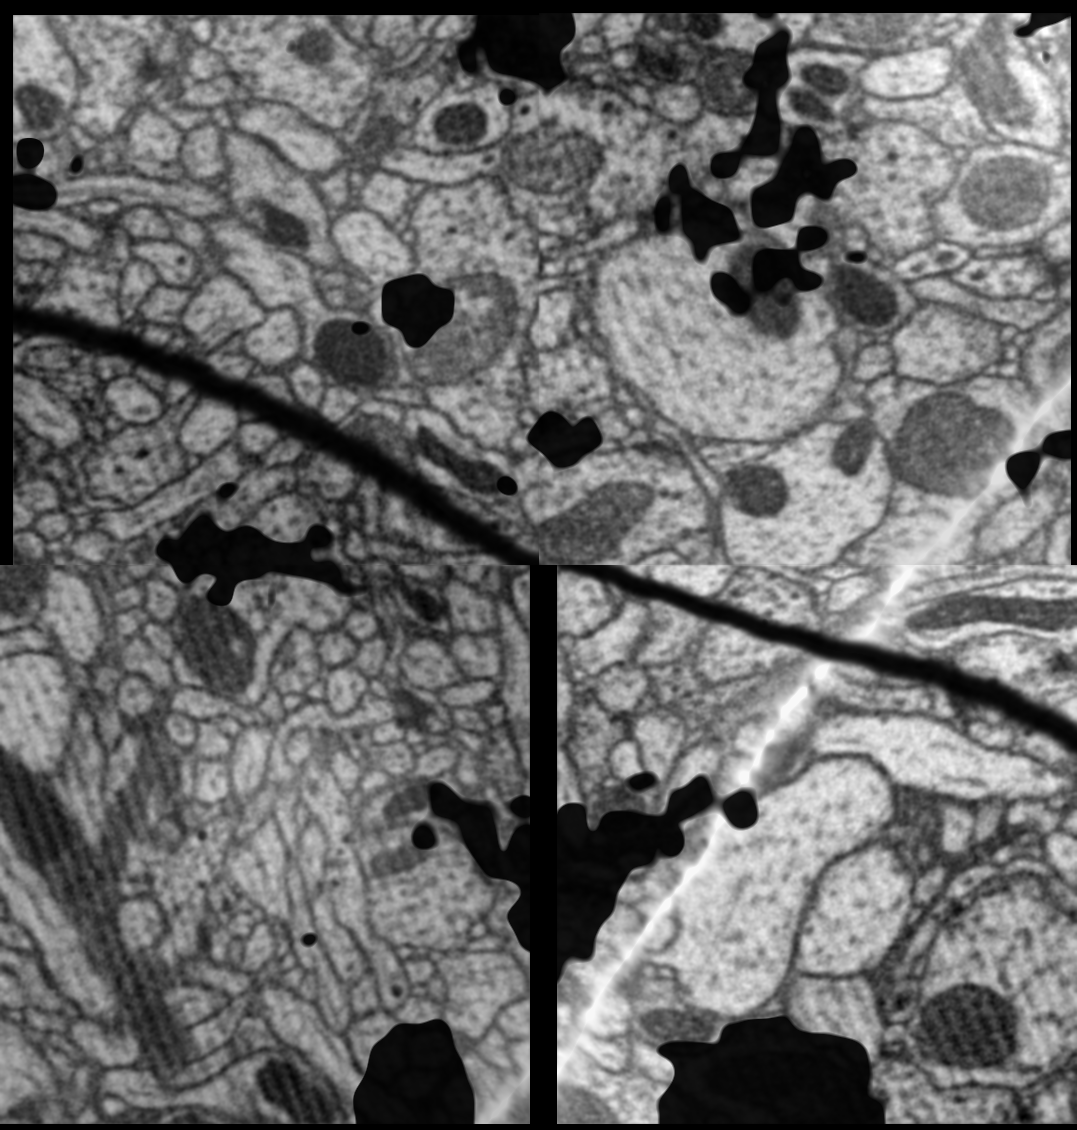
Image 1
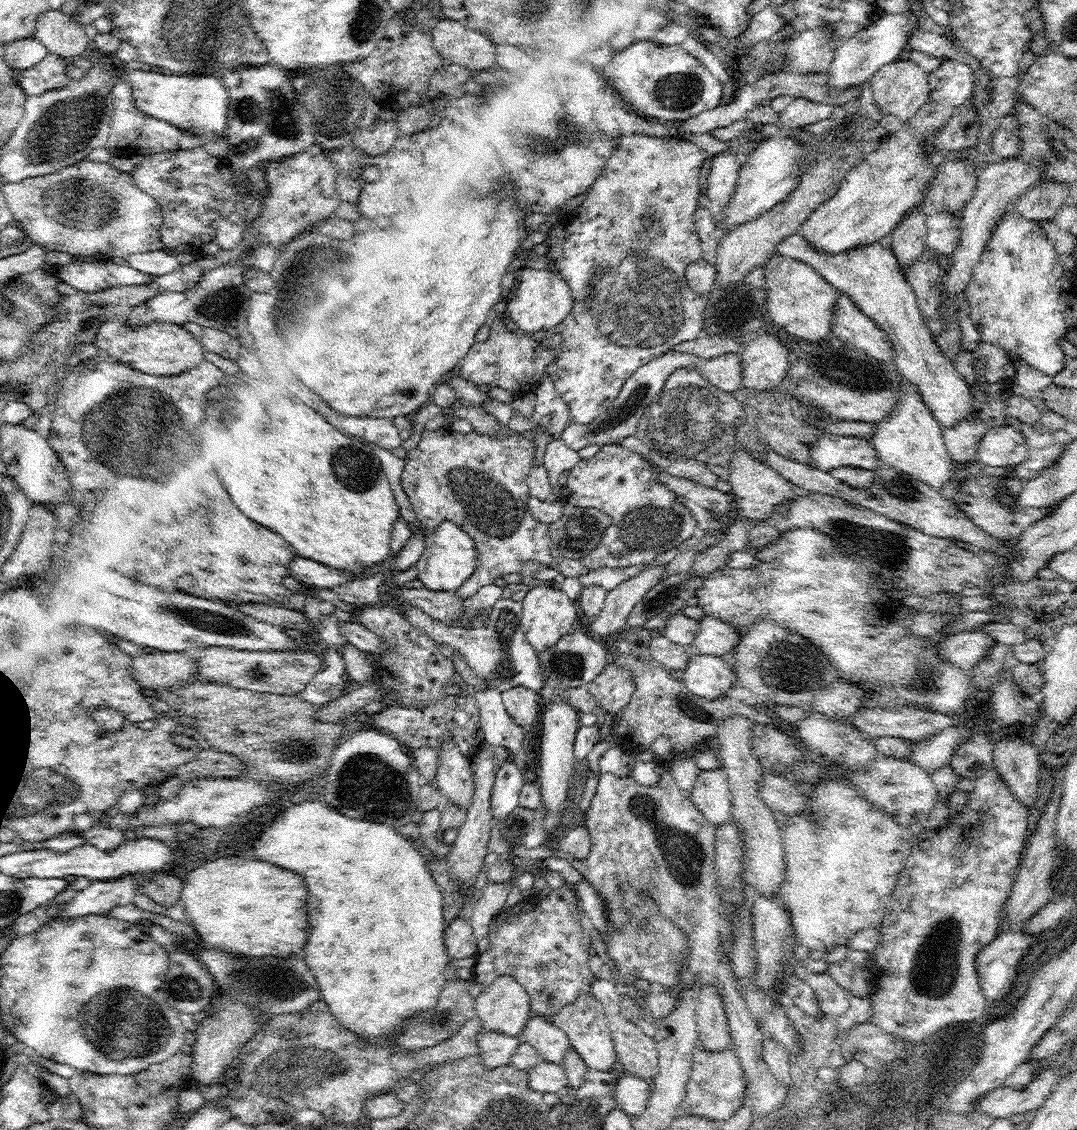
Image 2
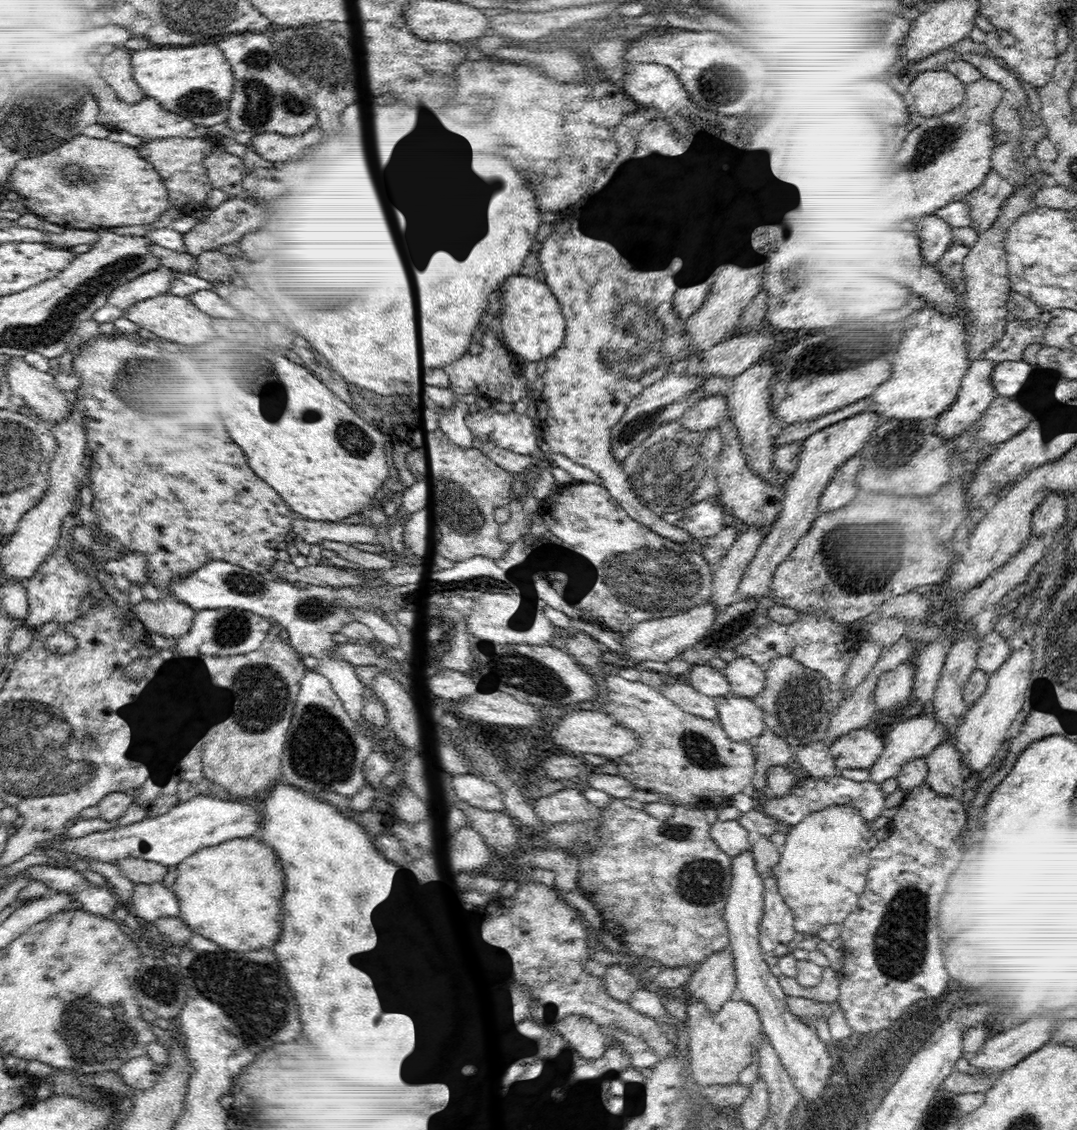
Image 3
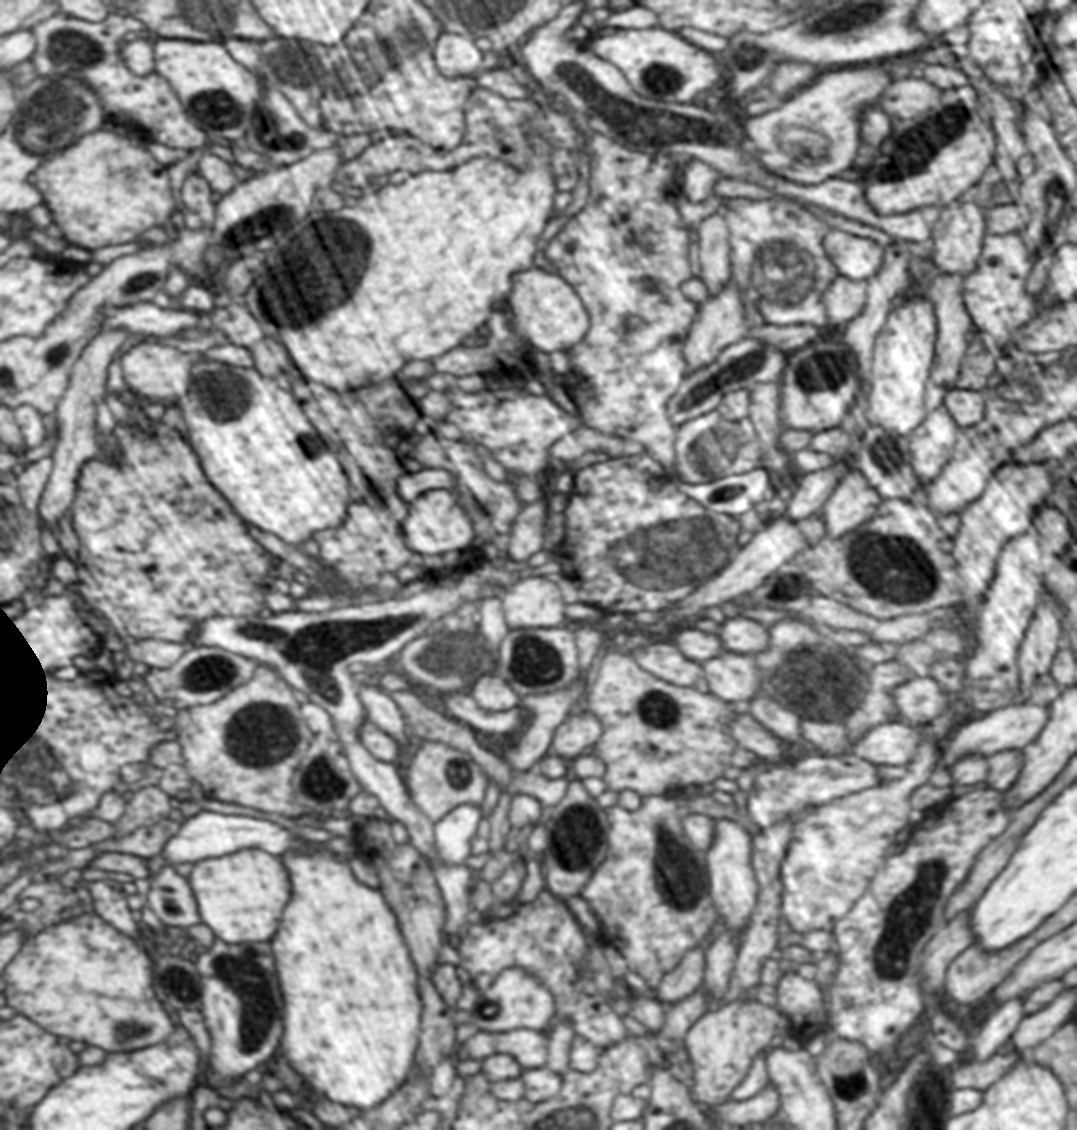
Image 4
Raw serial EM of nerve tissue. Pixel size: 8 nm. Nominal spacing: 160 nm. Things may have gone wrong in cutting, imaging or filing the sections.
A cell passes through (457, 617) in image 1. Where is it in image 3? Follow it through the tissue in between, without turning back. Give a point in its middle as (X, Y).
(658, 640)

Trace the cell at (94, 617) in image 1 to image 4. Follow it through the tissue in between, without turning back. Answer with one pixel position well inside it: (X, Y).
(1073, 716)

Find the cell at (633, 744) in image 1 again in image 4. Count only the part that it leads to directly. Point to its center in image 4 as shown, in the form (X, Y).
(455, 835)

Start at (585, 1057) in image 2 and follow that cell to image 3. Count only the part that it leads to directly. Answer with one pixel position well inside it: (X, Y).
(581, 1032)

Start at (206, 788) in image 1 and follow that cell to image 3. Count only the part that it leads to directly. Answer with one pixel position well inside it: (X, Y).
(808, 796)

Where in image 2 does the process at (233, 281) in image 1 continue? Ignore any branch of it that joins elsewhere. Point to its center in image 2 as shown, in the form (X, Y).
(874, 280)

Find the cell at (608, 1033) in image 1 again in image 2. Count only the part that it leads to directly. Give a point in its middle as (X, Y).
(503, 1006)

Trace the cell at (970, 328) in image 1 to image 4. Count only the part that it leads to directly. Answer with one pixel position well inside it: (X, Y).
(159, 371)

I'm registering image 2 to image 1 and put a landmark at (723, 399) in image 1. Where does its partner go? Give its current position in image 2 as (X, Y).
(367, 377)

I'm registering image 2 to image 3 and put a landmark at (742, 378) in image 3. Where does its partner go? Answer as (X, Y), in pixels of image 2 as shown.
(749, 358)

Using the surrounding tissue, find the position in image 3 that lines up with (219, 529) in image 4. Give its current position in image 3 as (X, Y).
(246, 488)

